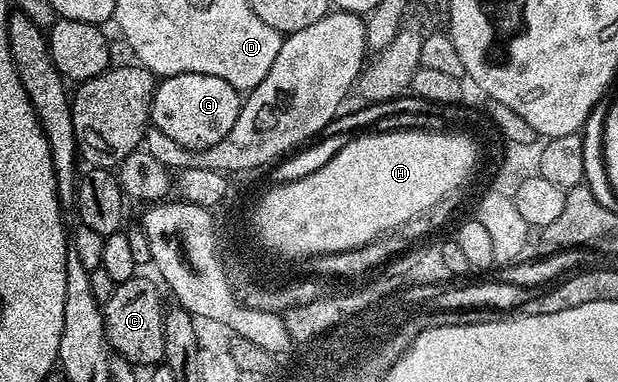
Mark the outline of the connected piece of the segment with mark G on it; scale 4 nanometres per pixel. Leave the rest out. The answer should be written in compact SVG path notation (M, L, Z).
M179 73L163 78L152 97L151 124L174 142L190 149L208 149L222 140L238 117L241 94L218 75Z

